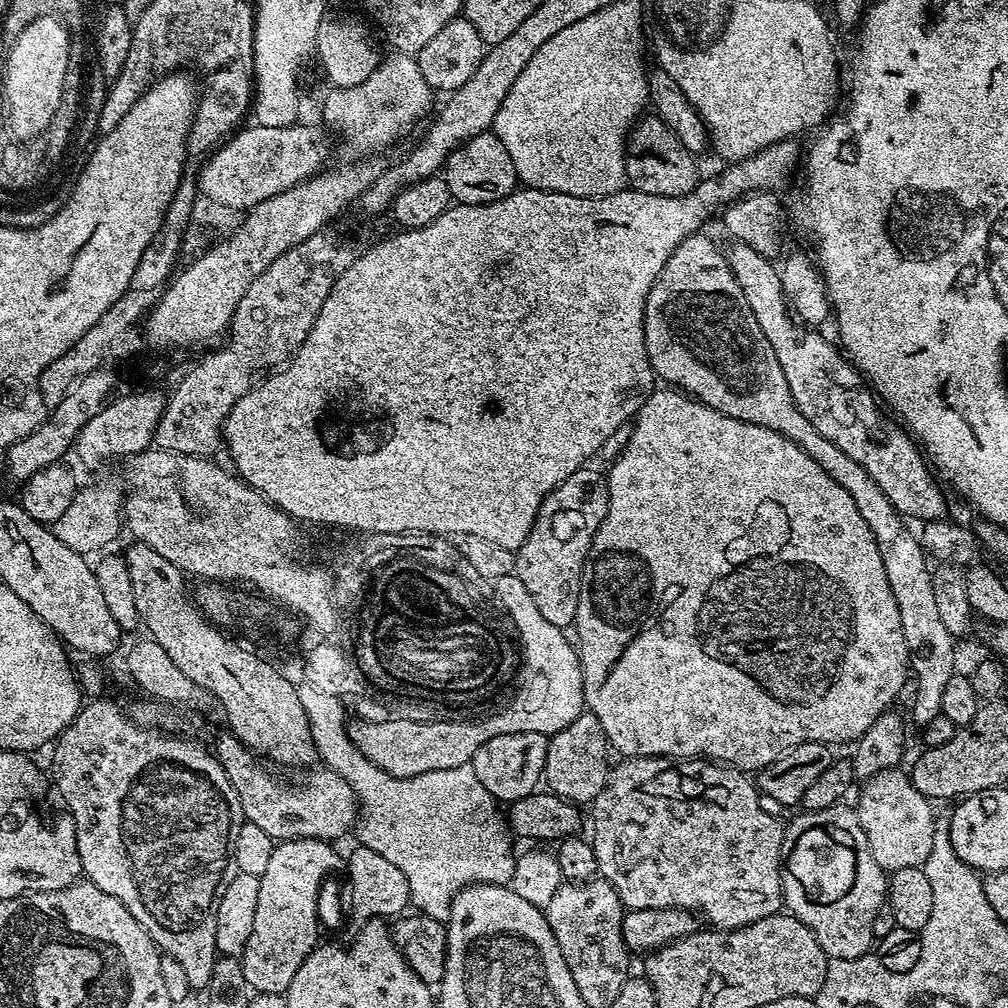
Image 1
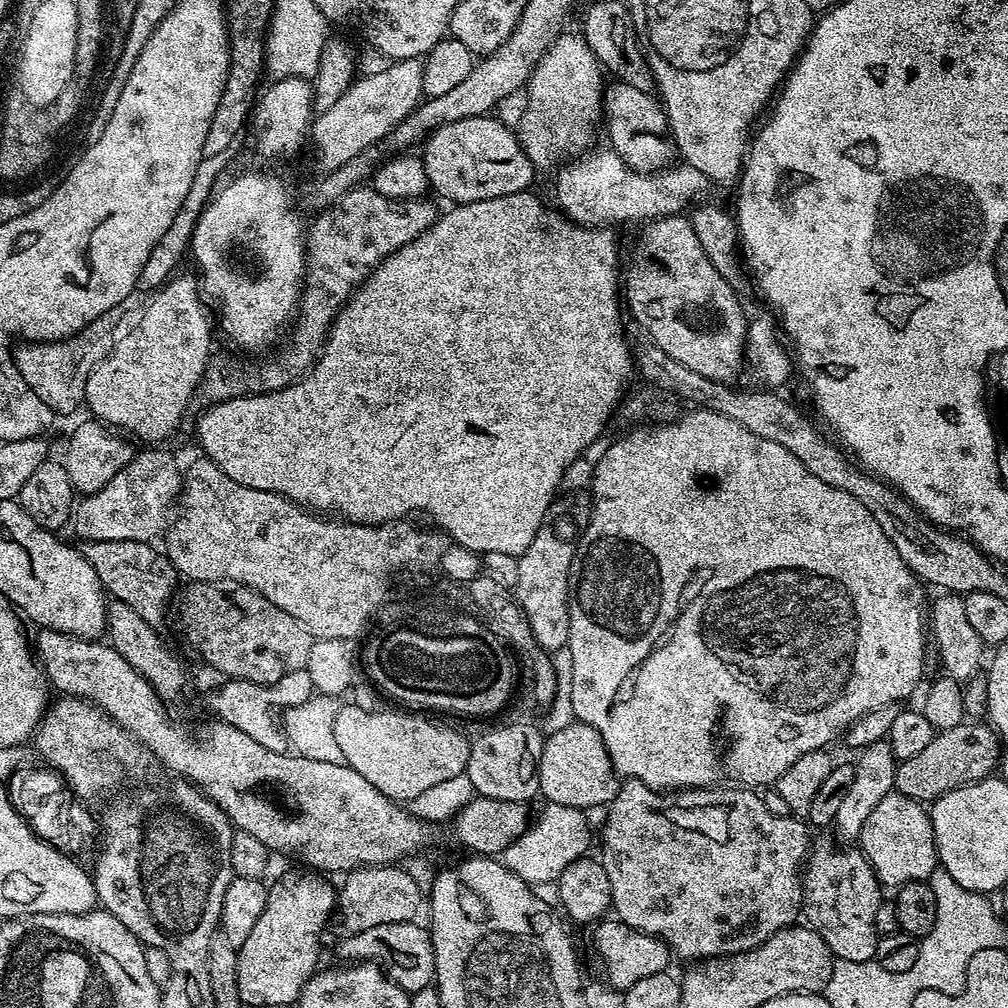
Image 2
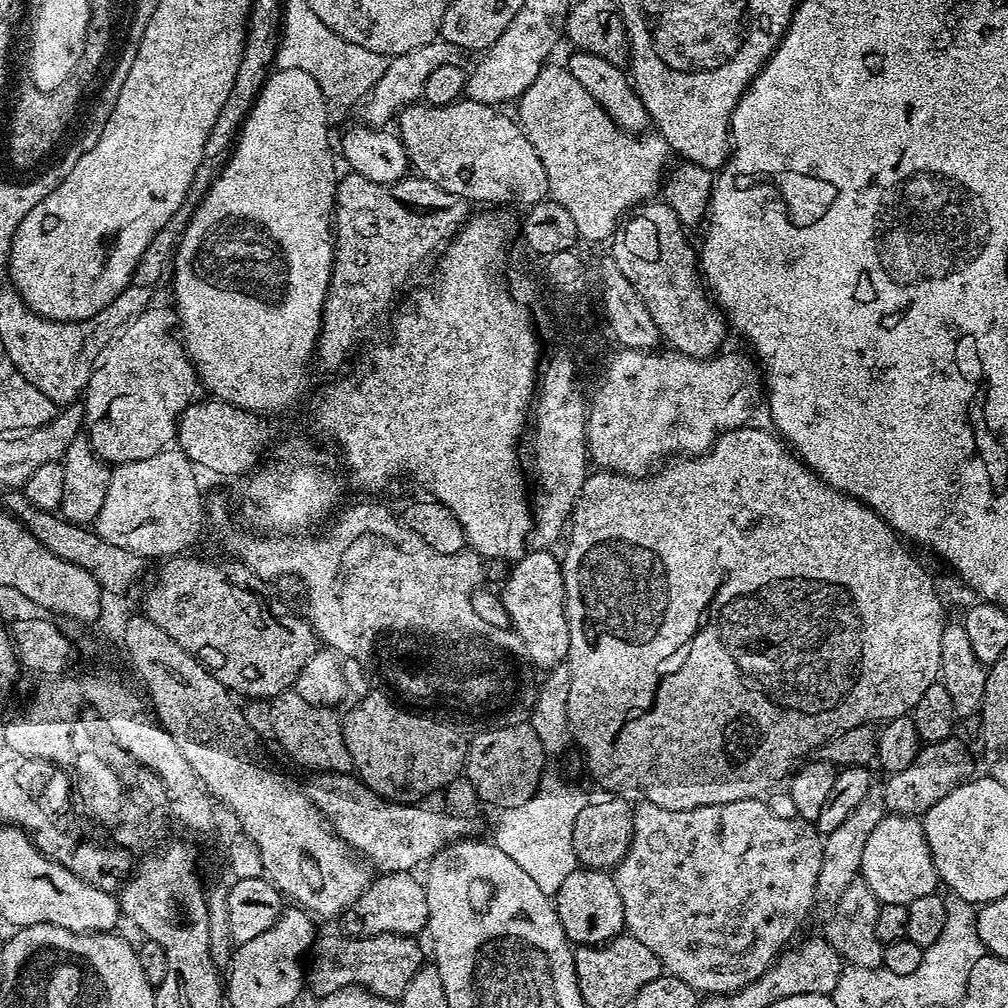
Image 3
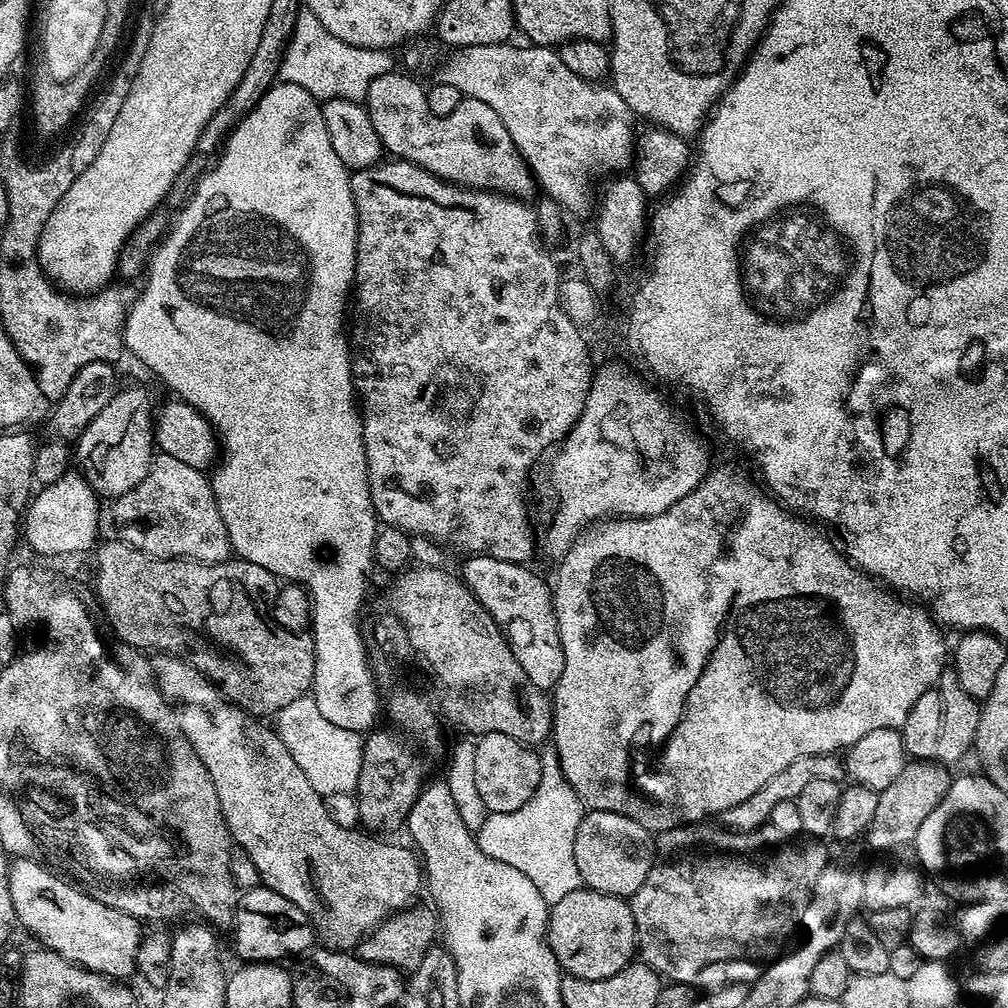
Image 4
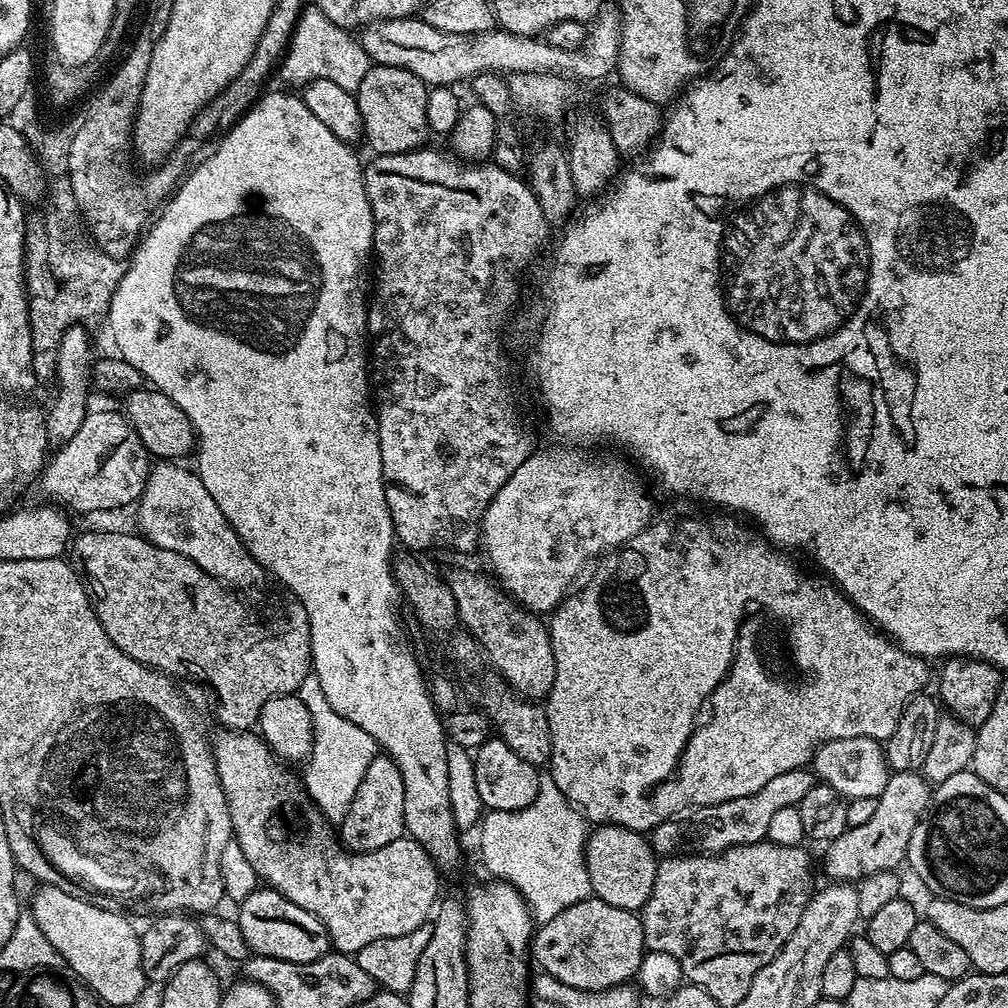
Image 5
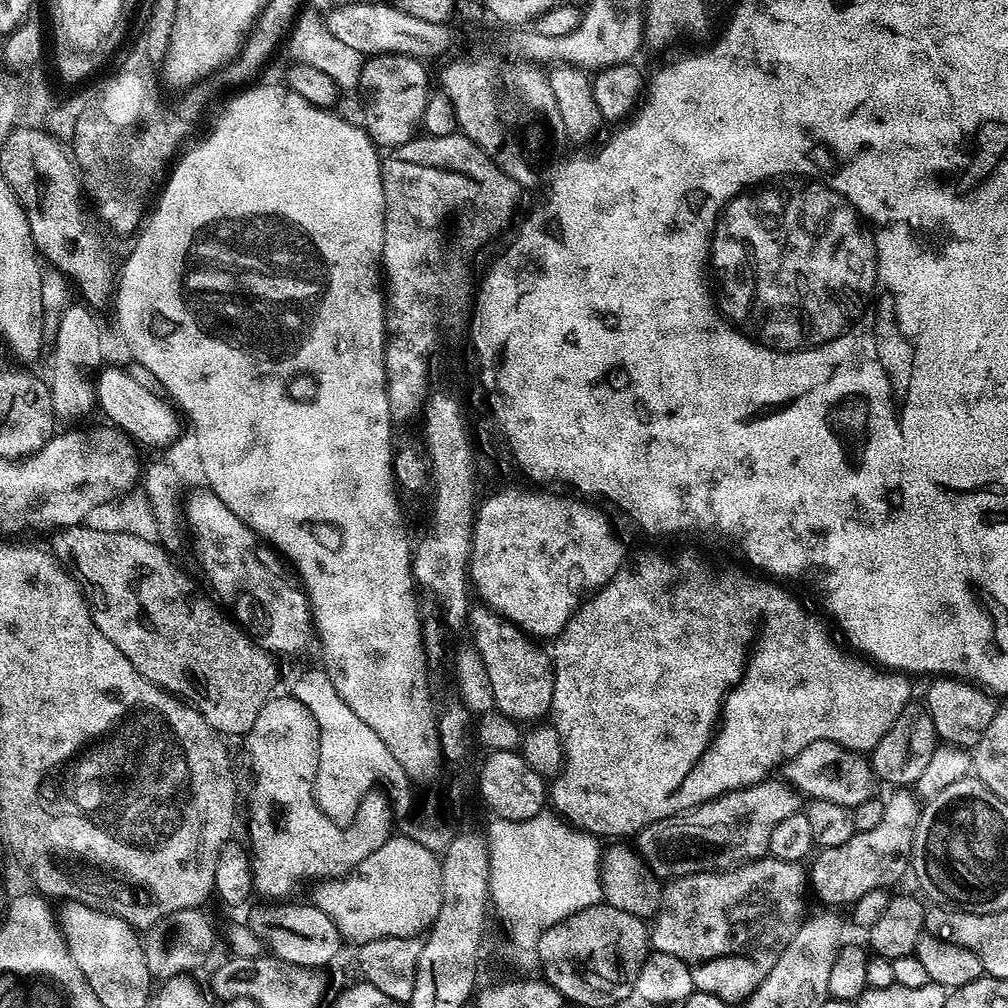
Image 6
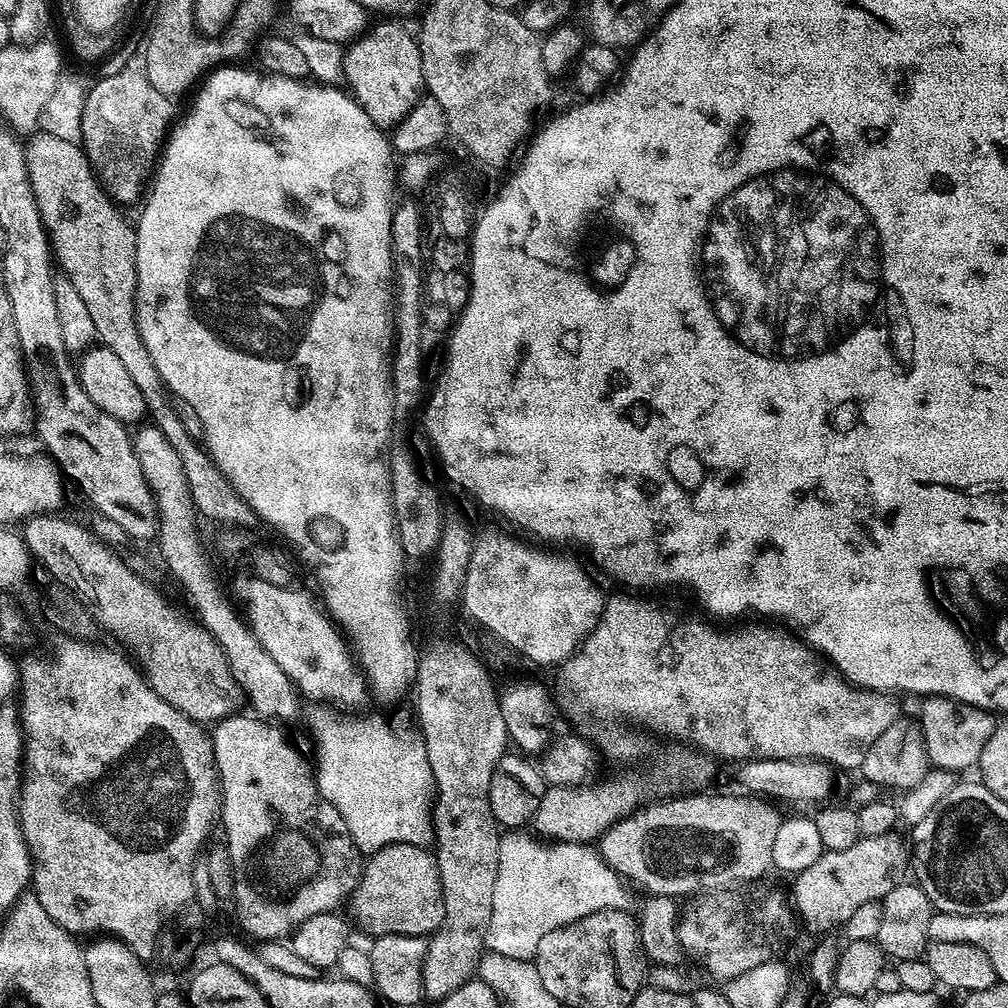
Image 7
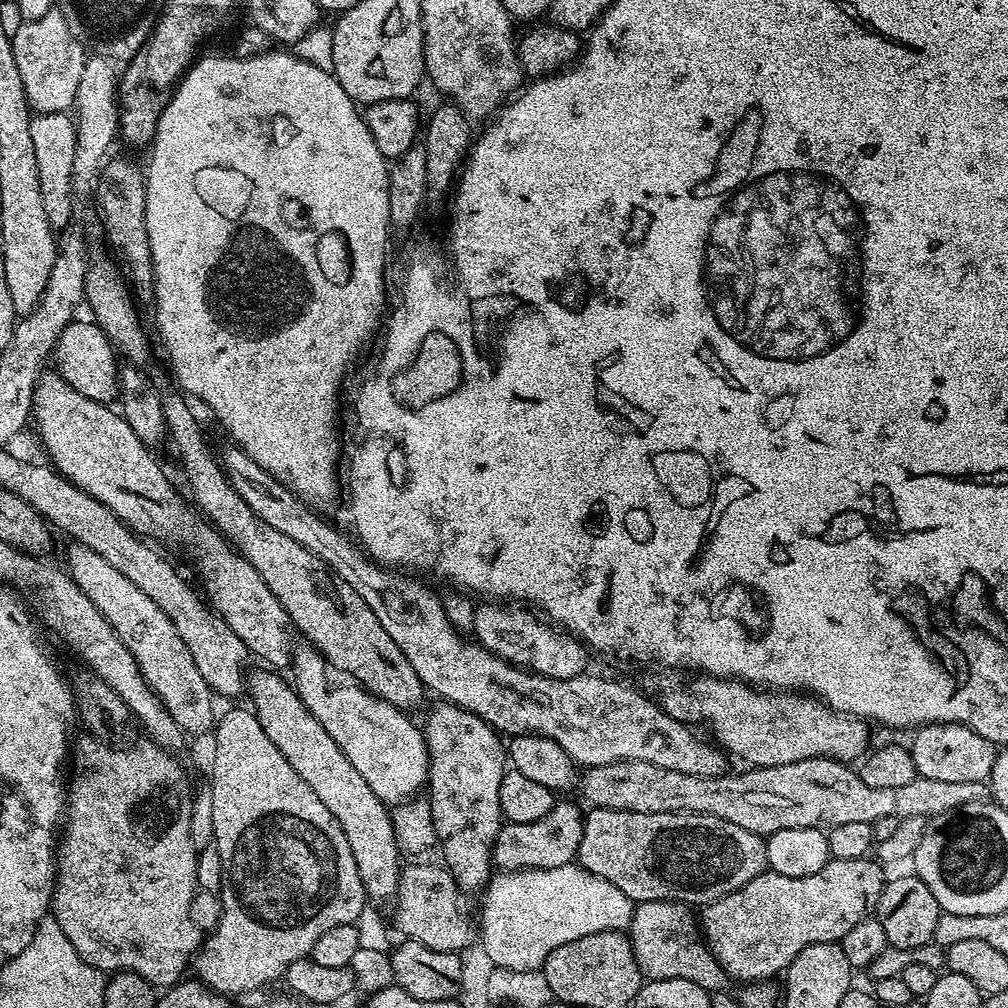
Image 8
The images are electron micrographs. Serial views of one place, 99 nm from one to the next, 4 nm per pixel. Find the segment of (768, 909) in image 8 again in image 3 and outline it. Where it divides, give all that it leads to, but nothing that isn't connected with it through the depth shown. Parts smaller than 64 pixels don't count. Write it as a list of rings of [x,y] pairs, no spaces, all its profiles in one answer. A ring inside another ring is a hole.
[[[949,738],[937,744],[924,744],[920,753],[906,766],[906,770],[898,770],[887,777],[888,781],[882,784],[884,806],[889,813],[897,816],[923,817],[936,803],[950,790],[954,790],[969,775],[968,752],[956,741]]]

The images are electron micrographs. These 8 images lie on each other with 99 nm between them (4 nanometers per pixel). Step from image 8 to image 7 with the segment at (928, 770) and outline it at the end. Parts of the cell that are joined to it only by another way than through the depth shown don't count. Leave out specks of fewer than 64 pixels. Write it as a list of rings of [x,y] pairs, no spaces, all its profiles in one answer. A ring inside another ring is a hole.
[[[929,696],[923,701],[918,715],[922,738],[926,742],[926,754],[932,768],[943,768],[945,772],[963,773],[963,768],[975,769],[980,763],[982,746],[990,742],[990,734],[998,726],[995,715],[978,706],[963,704],[945,696]]]

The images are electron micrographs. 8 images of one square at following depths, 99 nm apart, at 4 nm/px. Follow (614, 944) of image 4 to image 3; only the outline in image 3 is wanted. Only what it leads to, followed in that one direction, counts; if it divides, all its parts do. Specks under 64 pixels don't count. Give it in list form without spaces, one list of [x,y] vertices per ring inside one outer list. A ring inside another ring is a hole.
[[[587,867],[574,869],[555,892],[554,903],[565,937],[571,943],[580,946],[595,946],[604,943],[605,940],[612,940],[613,937],[625,931],[622,898],[618,895],[616,877],[607,871]]]

